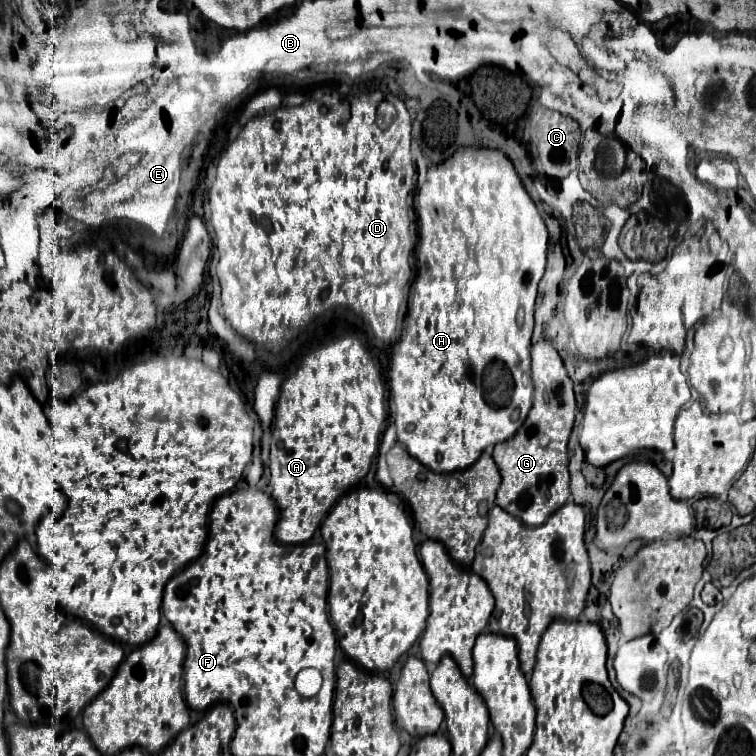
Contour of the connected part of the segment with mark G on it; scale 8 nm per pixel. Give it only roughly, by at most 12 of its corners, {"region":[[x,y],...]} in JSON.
{"region":[[531,346],[533,406],[493,448],[497,506],[541,526],[571,496],[573,382]]}

